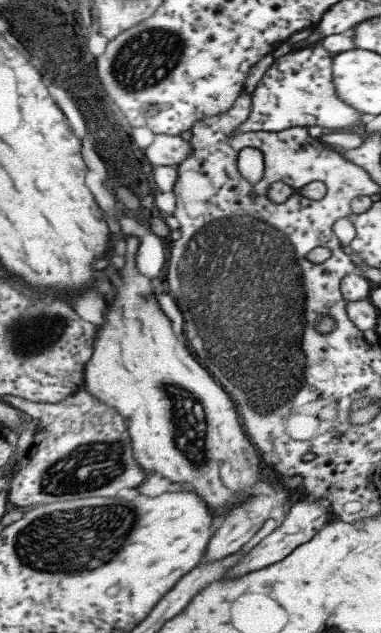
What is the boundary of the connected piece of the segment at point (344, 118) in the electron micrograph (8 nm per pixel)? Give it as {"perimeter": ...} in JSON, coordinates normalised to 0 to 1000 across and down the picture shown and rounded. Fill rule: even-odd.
{"perimeter":[[[837,68],[803,71],[714,95],[672,130],[664,179],[633,207],[740,207],[764,201],[858,201],[879,205],[937,205],[950,180],[900,161],[879,147],[871,131],[871,85]]]}

